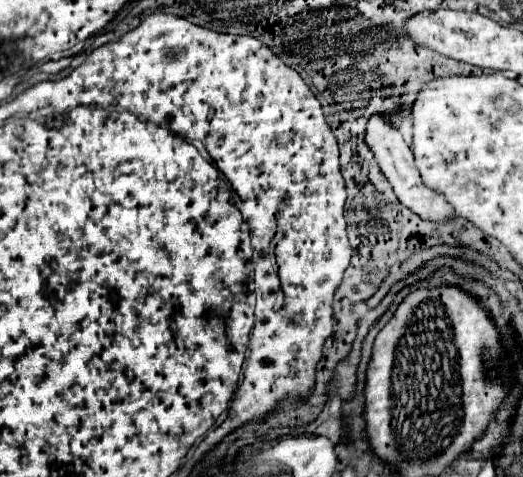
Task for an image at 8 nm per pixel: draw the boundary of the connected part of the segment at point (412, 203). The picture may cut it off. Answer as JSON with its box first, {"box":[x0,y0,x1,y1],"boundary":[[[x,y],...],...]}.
{"box":[365,113,453,221],"boundary":[[[375,113],[375,115],[369,117],[367,129],[365,129],[365,143],[371,149],[373,157],[377,159],[377,165],[381,167],[385,179],[391,183],[397,199],[405,207],[409,207],[413,213],[417,213],[421,219],[427,219],[427,221],[443,221],[443,219],[449,219],[453,215],[453,207],[449,203],[445,203],[445,199],[439,193],[429,191],[421,183],[419,171],[417,171],[417,167],[413,163],[413,153],[411,153],[409,145],[405,143],[401,131],[393,125],[393,121],[387,115]]]}

